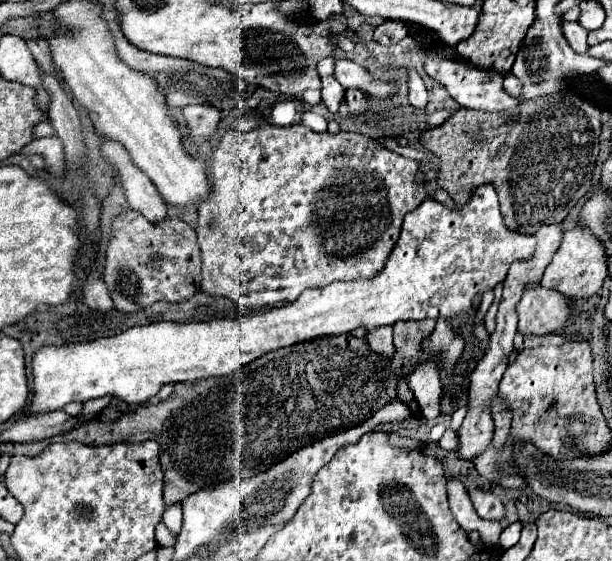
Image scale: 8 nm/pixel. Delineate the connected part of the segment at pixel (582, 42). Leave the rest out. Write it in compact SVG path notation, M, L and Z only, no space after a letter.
M564 23L564 35L570 43L570 47L576 51L576 53L588 53L590 45L586 43L586 37L588 37L588 31L584 27L580 27L578 23Z

